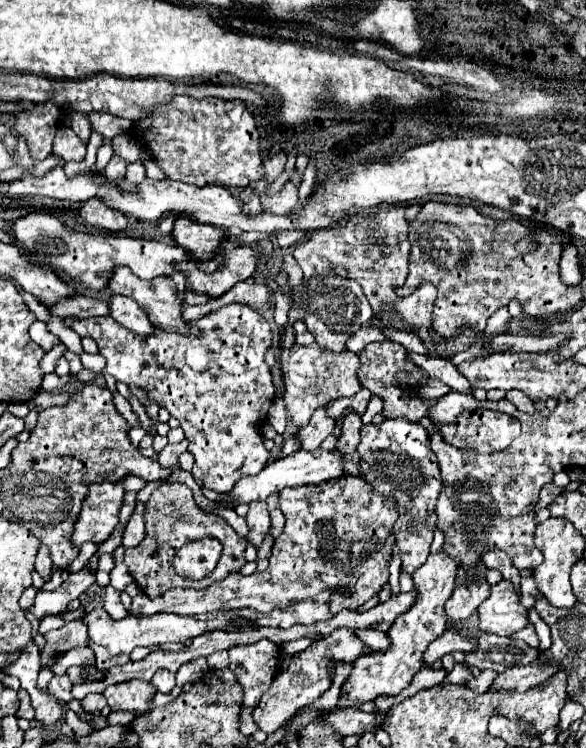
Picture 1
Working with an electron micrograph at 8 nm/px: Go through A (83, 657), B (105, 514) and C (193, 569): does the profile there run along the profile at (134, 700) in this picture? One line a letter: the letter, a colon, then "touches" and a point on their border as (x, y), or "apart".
A: apart
B: apart
C: apart

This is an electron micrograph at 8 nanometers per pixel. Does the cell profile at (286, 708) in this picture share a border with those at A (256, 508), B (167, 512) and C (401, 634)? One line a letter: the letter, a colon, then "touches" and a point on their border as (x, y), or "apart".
A: apart
B: apart
C: touches (362, 655)

